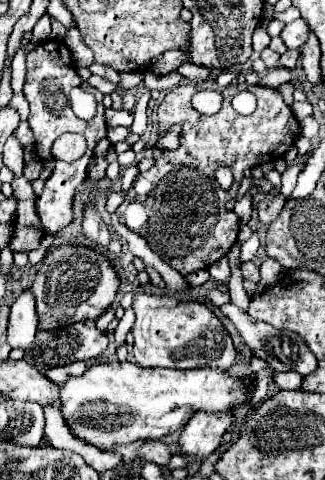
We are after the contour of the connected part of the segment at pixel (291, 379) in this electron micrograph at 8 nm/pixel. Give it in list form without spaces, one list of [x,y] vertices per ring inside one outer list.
[[[285,372],[285,376],[275,376],[275,384],[283,390],[299,390],[303,384],[303,376],[297,372]]]

